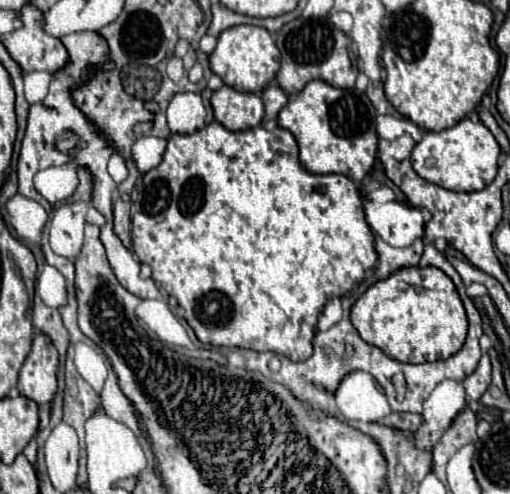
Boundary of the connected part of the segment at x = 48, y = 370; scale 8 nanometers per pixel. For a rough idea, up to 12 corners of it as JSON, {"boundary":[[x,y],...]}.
{"boundary":[[44,334],[20,370],[18,392],[38,406],[56,394],[58,352]]}

